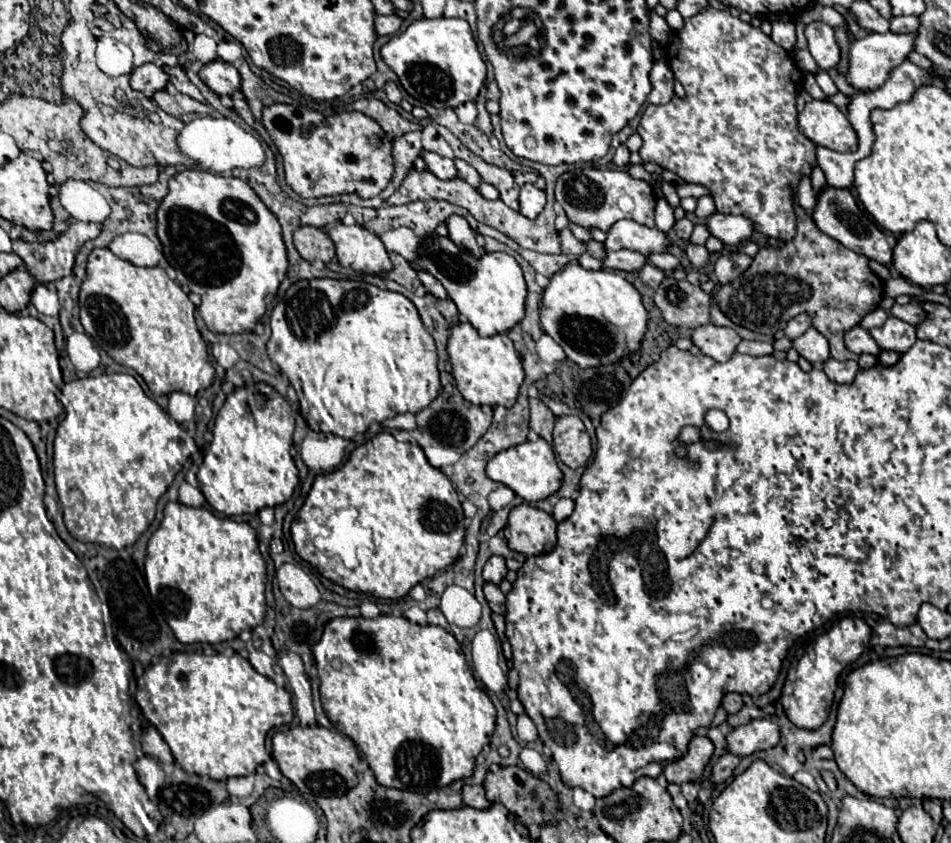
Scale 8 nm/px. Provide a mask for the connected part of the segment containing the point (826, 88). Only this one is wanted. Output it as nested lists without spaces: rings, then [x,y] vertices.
[[[819,70],[819,72],[815,74],[815,80],[817,80],[817,84],[821,86],[821,90],[823,90],[827,96],[833,96],[833,94],[837,92],[837,86],[835,86],[833,78],[831,78],[825,70]]]

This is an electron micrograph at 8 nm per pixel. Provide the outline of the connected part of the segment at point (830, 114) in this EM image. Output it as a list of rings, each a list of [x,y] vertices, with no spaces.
[[[811,100],[799,114],[799,130],[815,144],[837,152],[857,150],[857,132],[829,100]]]

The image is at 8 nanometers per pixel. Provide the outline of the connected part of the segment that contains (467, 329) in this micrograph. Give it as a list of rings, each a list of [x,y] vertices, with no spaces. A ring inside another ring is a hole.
[[[463,322],[451,328],[447,352],[449,352],[449,362],[453,364],[451,374],[455,378],[457,390],[463,394],[465,400],[479,406],[489,404],[489,406],[513,408],[519,396],[519,388],[525,380],[525,372],[521,356],[513,348],[513,342],[509,340],[507,334],[483,338],[469,322]]]

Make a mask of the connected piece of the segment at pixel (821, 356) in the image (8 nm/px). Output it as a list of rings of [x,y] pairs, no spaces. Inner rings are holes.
[[[809,328],[805,334],[793,340],[793,348],[811,364],[823,364],[829,358],[829,342],[815,328]]]

